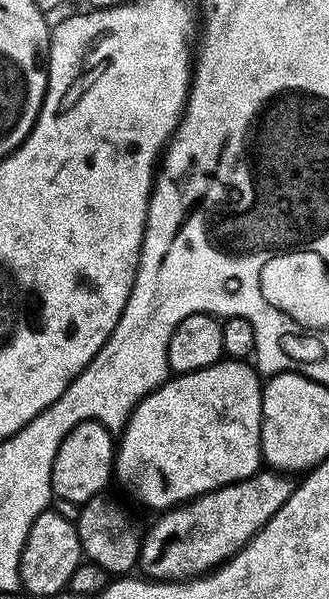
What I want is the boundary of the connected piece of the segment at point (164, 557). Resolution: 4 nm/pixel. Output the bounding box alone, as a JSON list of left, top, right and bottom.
[139,470,295,580]

